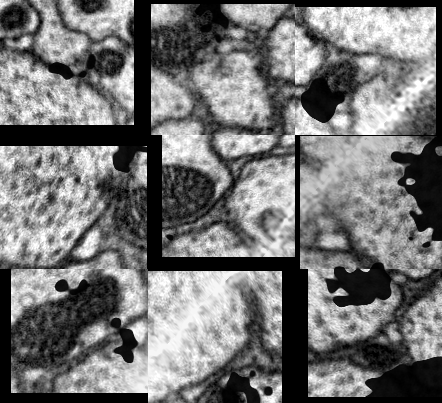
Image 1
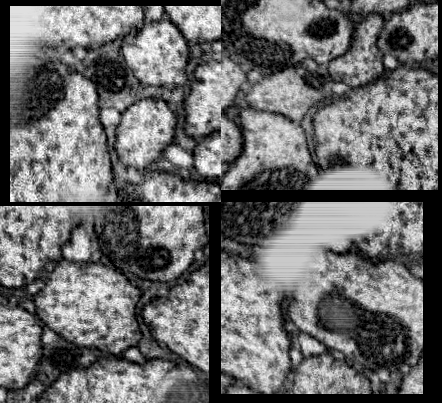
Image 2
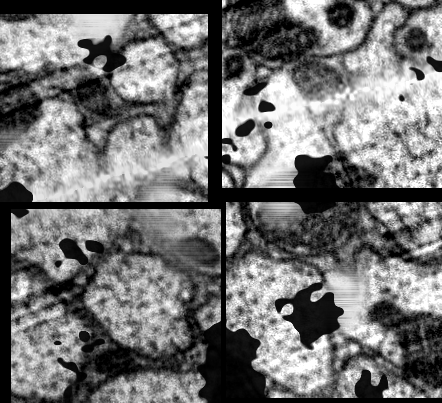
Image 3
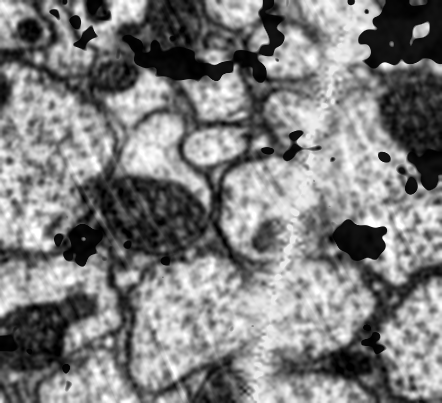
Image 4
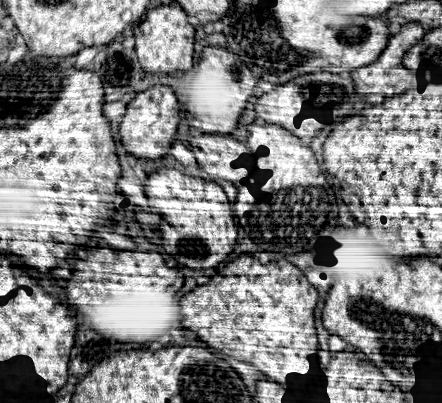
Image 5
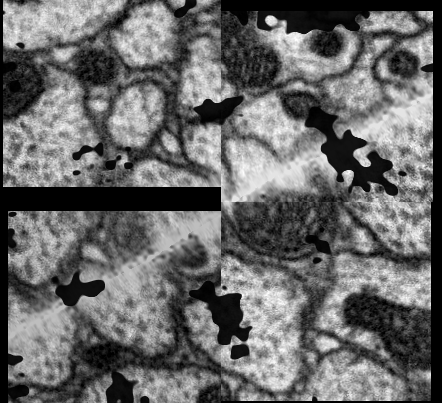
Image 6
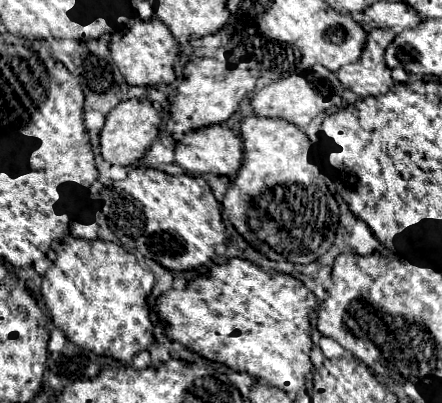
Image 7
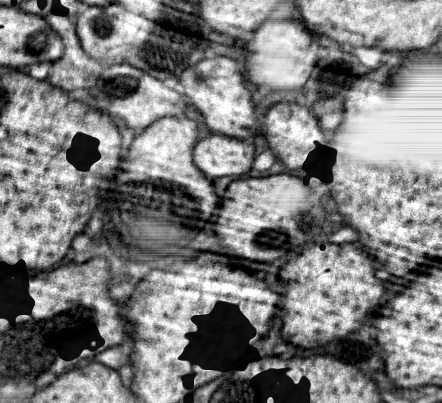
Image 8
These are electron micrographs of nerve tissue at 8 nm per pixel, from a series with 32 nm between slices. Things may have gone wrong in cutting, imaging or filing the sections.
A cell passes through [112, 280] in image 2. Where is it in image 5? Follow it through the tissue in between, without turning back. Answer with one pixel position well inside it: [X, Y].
[124, 288]

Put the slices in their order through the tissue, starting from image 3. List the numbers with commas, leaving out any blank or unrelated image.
3, 4, 5, 8, 6, 1, 7, 2

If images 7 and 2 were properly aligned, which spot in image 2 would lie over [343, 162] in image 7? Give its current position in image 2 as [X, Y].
[338, 153]

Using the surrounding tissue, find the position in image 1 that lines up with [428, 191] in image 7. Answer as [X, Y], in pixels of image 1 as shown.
[30, 202]

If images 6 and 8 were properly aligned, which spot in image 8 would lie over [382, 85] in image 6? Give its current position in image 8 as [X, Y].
[55, 65]

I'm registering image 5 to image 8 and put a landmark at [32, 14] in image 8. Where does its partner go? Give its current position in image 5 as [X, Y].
[438, 28]

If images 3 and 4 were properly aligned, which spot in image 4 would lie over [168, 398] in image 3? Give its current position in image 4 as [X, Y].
[290, 402]

